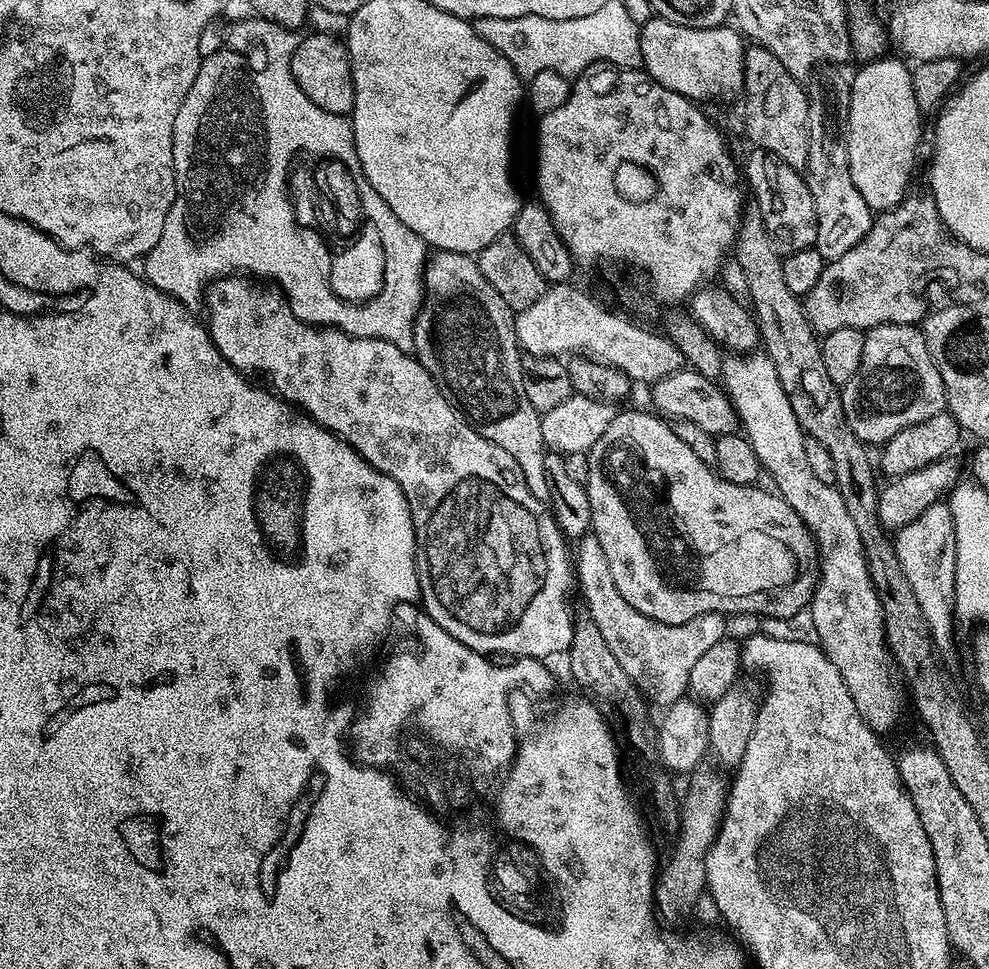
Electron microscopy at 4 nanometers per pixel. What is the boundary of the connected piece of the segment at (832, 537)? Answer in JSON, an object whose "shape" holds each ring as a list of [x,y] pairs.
{"shape":[[[753,350],[747,354],[725,355],[720,374],[723,387],[742,425],[743,435],[760,459],[761,469],[776,483],[775,491],[791,506],[794,514],[802,518],[816,543],[820,555],[820,581],[812,589],[810,605],[812,628],[817,636],[815,639],[826,658],[834,662],[838,674],[842,674],[842,682],[846,682],[846,690],[850,690],[850,698],[854,698],[858,714],[862,714],[862,718],[878,734],[883,733],[883,728],[892,728],[899,722],[900,715],[904,712],[904,700],[906,704],[906,692],[894,671],[892,653],[888,651],[888,639],[884,636],[884,611],[874,590],[872,575],[868,573],[862,538],[858,538],[858,526],[854,526],[854,518],[850,518],[850,510],[846,510],[842,494],[832,484],[822,482],[822,478],[818,478],[814,470],[810,470],[810,462],[806,459],[804,431],[794,414],[794,406],[790,406],[790,398],[786,398],[786,390],[782,390],[782,382],[778,382],[778,370],[774,370],[774,362],[768,357],[768,353]]]}

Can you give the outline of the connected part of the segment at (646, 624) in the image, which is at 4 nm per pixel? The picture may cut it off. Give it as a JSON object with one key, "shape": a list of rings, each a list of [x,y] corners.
{"shape":[[[591,534],[583,536],[575,545],[574,580],[578,585],[579,595],[580,592],[584,595],[583,607],[590,614],[590,618],[594,618],[594,626],[598,626],[598,630],[602,630],[602,638],[606,638],[606,646],[610,646],[614,658],[618,658],[622,670],[626,670],[626,674],[636,684],[641,696],[647,698],[653,705],[656,703],[662,704],[661,706],[669,706],[684,698],[688,692],[690,670],[694,670],[698,658],[702,658],[702,654],[706,654],[706,650],[710,650],[710,646],[725,639],[725,617],[718,612],[702,614],[685,624],[663,624],[657,620],[646,618],[646,614],[638,614],[638,610],[634,610],[634,606],[630,606],[630,602],[626,602],[626,598],[622,598],[618,586],[614,586],[614,577],[610,575],[610,565],[606,563],[606,554],[602,554],[602,546],[598,542],[598,538]]]}

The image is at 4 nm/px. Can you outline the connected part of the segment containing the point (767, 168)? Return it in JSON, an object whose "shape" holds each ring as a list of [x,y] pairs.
{"shape":[[[753,147],[751,151],[744,172],[748,175],[748,184],[752,187],[753,194],[756,195],[754,204],[755,207],[760,209],[760,217],[766,226],[774,250],[783,258],[794,254],[798,250],[813,247],[818,234],[818,214],[814,206],[814,198],[808,189],[807,179],[797,169],[786,166],[786,162],[782,162],[782,158],[778,158],[778,154],[770,154],[765,148],[757,147]]]}

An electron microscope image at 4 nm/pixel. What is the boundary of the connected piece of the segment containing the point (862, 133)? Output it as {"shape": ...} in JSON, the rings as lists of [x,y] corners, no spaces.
{"shape":[[[888,59],[859,65],[856,76],[854,72],[851,77],[848,111],[850,178],[854,178],[858,194],[866,198],[866,206],[876,214],[890,211],[908,195],[912,171],[916,168],[916,151],[920,148],[922,113],[914,98],[912,68],[903,59]]]}

